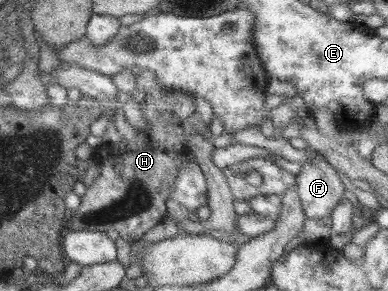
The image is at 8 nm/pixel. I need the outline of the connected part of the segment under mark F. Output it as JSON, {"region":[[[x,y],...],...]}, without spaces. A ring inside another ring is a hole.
{"region":[[[310,151],[309,164],[293,168],[296,193],[300,207],[309,219],[322,219],[344,198],[344,186],[336,170],[326,159]]]}

